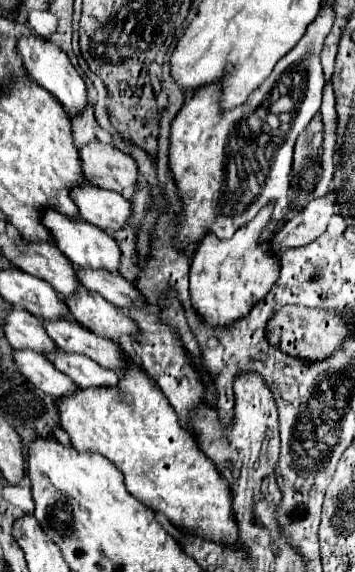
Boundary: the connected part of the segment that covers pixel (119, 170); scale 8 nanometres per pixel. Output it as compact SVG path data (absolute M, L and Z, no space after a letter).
M94 142L80 150L80 158L88 182L120 192L126 198L132 196L132 190L138 186L138 166L130 154L116 146Z

